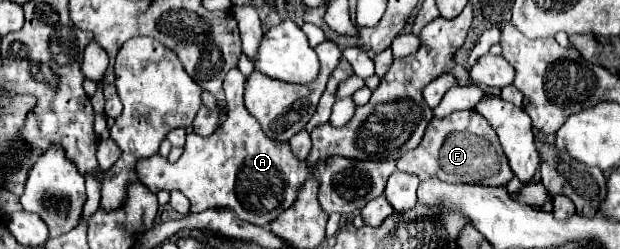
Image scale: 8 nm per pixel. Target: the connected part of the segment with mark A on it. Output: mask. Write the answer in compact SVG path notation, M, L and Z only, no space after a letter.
M236 68L226 74L224 92L230 112L214 136L204 138L190 134L190 142L186 142L184 154L176 164L170 164L160 154L139 160L137 176L150 192L180 190L190 200L192 212L230 208L238 218L250 224L268 226L286 208L290 208L290 204L294 204L298 188L308 176L308 166L292 154L290 144L270 140L254 116L246 112L244 82L246 76Z

